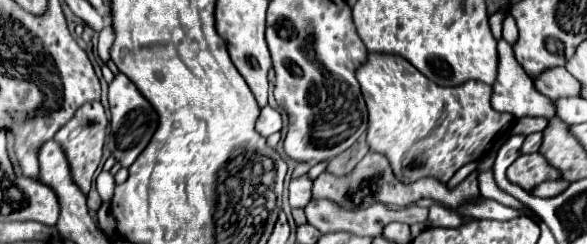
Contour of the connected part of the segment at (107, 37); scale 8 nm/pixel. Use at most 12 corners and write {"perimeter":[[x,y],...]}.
{"perimeter":[[104,27],[98,39],[98,55],[104,63],[110,59],[114,41],[112,27]]}

